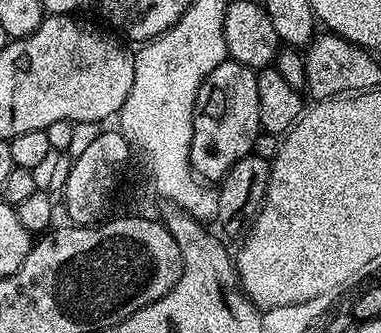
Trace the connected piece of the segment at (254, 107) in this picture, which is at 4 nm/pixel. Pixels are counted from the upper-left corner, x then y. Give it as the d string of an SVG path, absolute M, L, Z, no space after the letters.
M226 59L216 66L208 78L200 86L194 103L194 121L192 122L192 142L190 143L190 165L203 181L220 182L226 177L226 172L240 162L240 158L251 155L254 143L258 137L262 123L260 122L260 94L258 93L258 72L253 68L237 64Z

